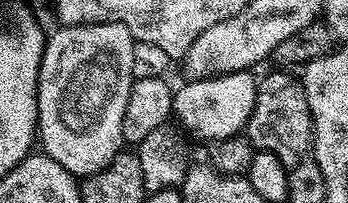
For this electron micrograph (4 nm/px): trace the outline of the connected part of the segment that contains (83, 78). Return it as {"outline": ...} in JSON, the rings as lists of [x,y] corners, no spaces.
{"outline":[[[120,23],[60,26],[46,36],[39,70],[38,142],[57,165],[76,177],[97,175],[124,146],[121,120],[132,85],[136,39]]]}

